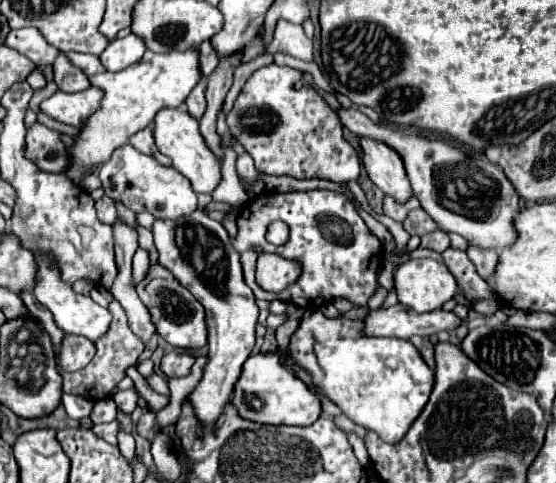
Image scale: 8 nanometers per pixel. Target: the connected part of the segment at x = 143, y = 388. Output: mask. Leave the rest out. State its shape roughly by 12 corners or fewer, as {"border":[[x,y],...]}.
{"border":[[135,367],[127,369],[139,395],[151,411],[159,411],[169,397],[155,393]]}

